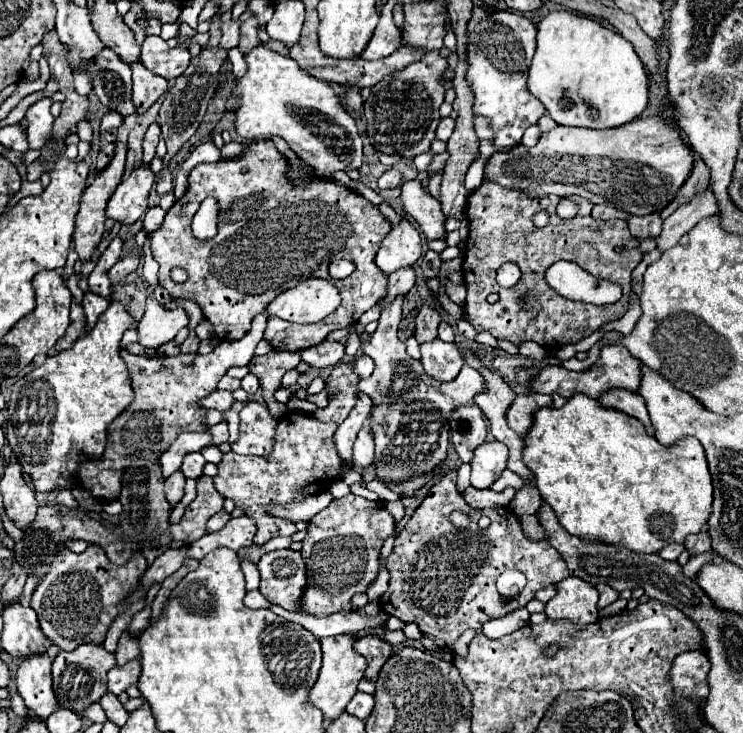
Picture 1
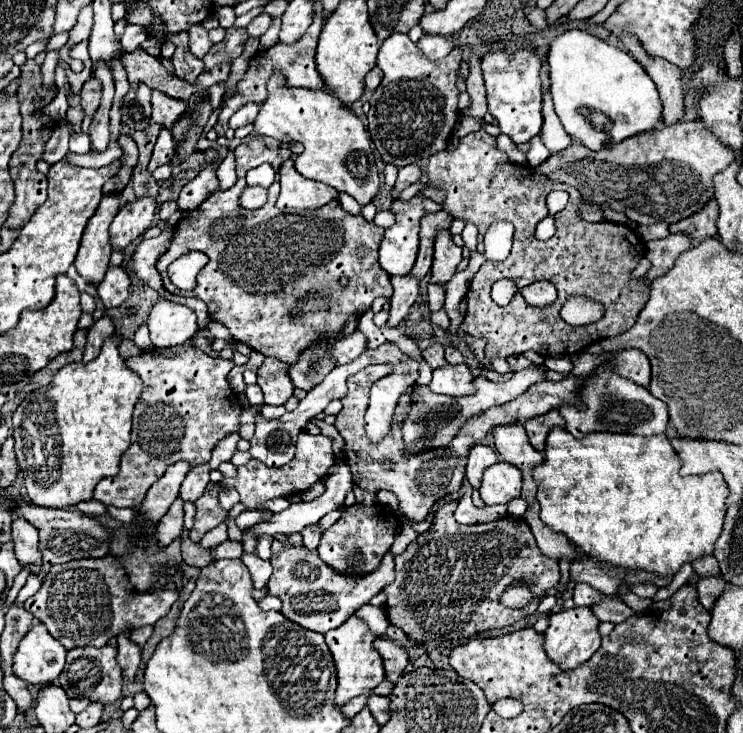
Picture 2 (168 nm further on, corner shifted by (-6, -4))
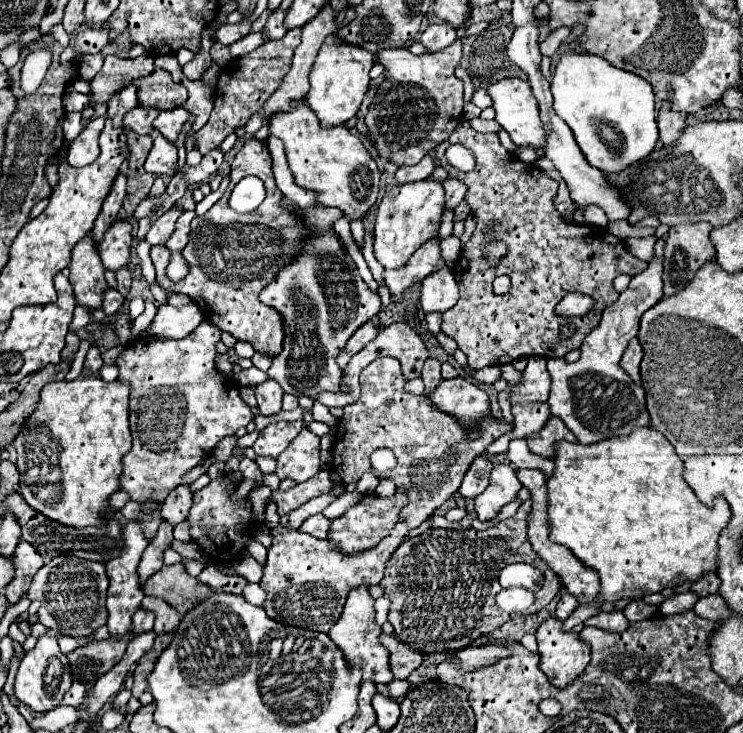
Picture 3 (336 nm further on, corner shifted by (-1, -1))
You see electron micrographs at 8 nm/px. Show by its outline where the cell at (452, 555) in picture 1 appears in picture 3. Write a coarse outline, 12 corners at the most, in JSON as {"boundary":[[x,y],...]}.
{"boundary":[[531,501],[487,531],[427,529],[391,555],[381,587],[399,641],[467,647],[511,615],[497,575],[531,549]]}

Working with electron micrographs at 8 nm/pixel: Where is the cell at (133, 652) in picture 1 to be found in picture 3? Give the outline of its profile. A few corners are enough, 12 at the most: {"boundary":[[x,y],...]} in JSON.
{"boundary":[[137,611],[133,617],[135,635],[153,629],[153,613]]}

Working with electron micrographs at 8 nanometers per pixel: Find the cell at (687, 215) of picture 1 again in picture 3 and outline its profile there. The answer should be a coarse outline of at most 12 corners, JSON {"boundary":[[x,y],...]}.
{"boundary":[[663,251],[585,337],[547,361],[547,401],[579,443],[649,427],[619,359],[663,297]]}

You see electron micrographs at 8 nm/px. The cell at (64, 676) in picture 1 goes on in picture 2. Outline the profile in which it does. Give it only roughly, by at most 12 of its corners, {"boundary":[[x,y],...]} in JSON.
{"boundary":[[74,648],[60,686],[112,704],[122,692],[116,648]]}

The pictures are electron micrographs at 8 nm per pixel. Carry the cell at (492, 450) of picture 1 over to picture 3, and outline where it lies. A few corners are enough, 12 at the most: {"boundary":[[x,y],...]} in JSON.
{"boundary":[[507,463],[493,467],[487,489],[473,499],[481,521],[517,497],[521,483]]}

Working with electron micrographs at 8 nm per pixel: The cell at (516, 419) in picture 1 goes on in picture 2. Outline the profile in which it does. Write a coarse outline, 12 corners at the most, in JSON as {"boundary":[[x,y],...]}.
{"boundary":[[558,410],[536,416],[524,424],[528,440],[544,450],[554,426],[566,428]]}

